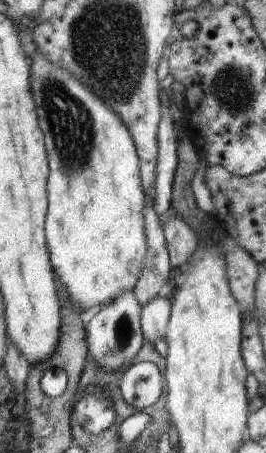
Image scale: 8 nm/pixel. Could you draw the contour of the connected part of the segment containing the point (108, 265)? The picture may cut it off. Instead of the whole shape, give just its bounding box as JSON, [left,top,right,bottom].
[31,46,147,312]

